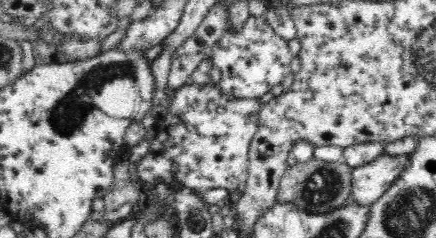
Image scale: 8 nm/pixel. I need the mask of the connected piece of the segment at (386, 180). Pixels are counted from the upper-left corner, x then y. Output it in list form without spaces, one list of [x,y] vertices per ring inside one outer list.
[[[380,154],[376,160],[352,170],[352,194],[350,202],[368,207],[376,203],[409,163],[412,154],[389,156]]]

